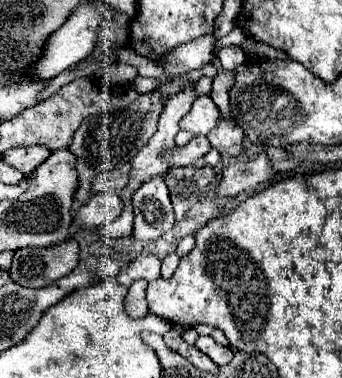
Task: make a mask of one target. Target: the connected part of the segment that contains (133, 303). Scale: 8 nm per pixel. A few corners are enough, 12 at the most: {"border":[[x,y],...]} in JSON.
{"border":[[136,280],[126,296],[126,312],[148,314],[146,280]]}

